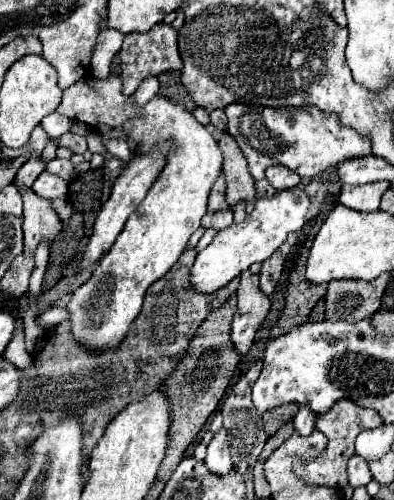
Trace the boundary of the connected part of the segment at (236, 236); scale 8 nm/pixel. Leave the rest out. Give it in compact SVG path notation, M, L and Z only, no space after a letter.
M303 184L275 192L273 196L259 196L255 200L253 212L247 214L243 222L219 230L215 240L197 254L191 268L191 286L197 292L215 292L223 288L229 280L239 276L243 270L247 270L251 264L267 260L281 246L289 232L299 232L305 226L309 204L311 198L307 196Z

